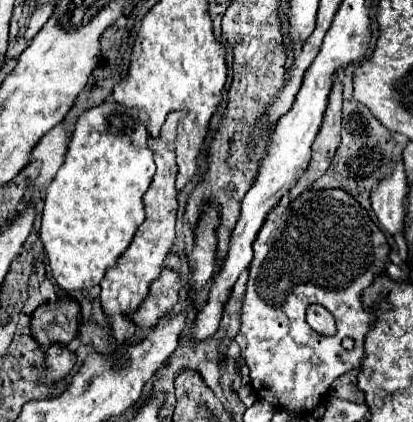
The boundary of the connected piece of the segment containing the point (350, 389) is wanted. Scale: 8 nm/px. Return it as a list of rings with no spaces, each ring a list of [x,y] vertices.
[[[351,370],[351,372],[343,374],[341,378],[337,378],[331,386],[333,396],[345,398],[345,400],[351,400],[351,402],[359,402],[359,404],[365,402],[363,392],[357,388],[357,374],[359,374],[359,370]]]

